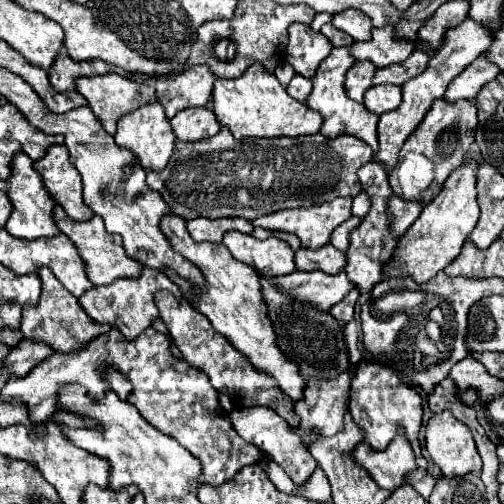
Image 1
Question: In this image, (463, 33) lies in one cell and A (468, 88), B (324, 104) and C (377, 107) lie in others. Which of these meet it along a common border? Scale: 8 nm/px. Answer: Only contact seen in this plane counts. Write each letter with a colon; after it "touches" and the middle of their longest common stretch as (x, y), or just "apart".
A: touches (461, 72)
B: touches (377, 136)
C: touches (398, 105)

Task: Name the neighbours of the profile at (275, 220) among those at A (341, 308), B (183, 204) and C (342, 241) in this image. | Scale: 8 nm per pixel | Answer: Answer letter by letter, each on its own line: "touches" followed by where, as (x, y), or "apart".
A: apart
B: touches (303, 207)
C: touches (336, 227)

